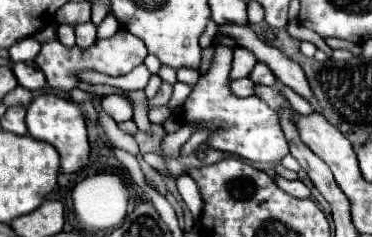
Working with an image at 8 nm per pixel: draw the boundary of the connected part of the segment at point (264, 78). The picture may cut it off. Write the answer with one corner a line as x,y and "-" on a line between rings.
256,64
250,72
250,80
254,84
264,84
264,86
274,86
276,84
276,78
266,64

